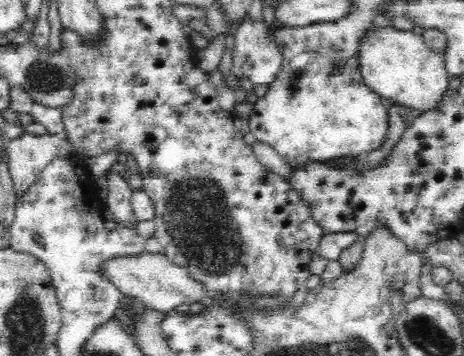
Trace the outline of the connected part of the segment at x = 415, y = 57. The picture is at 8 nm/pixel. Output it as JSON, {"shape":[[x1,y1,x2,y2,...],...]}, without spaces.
{"shape":[[387,26,384,28,371,28,364,37,359,49,359,70,363,82,379,95,385,102,391,105,407,108,410,112,432,113,444,105,444,99,448,97,448,75,444,66,441,53,435,52,426,46,423,37,415,35,413,31,399,31]]}

